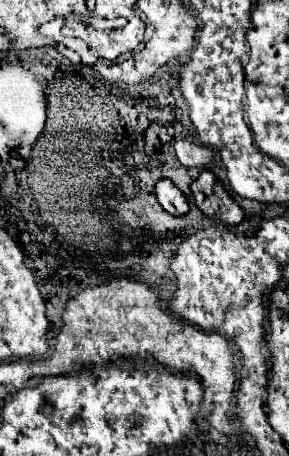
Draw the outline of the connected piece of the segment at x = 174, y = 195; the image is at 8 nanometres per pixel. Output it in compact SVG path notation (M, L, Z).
M160 179L156 183L156 197L158 197L158 203L170 215L184 215L184 213L188 213L188 201L186 201L184 193L170 179Z

